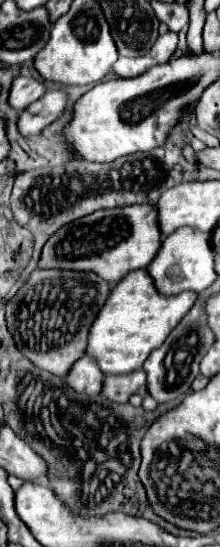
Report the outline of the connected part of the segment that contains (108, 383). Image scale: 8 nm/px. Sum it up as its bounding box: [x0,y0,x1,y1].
[101,371,147,403]

